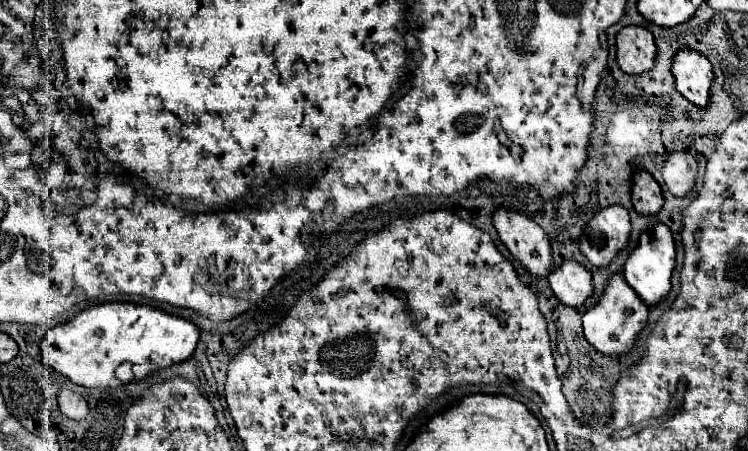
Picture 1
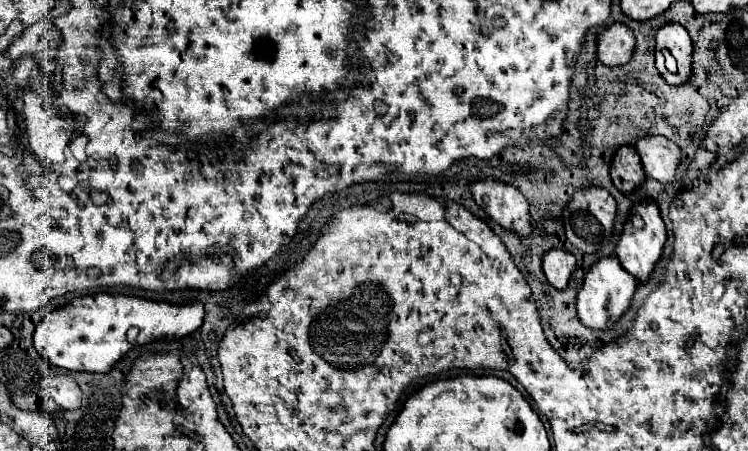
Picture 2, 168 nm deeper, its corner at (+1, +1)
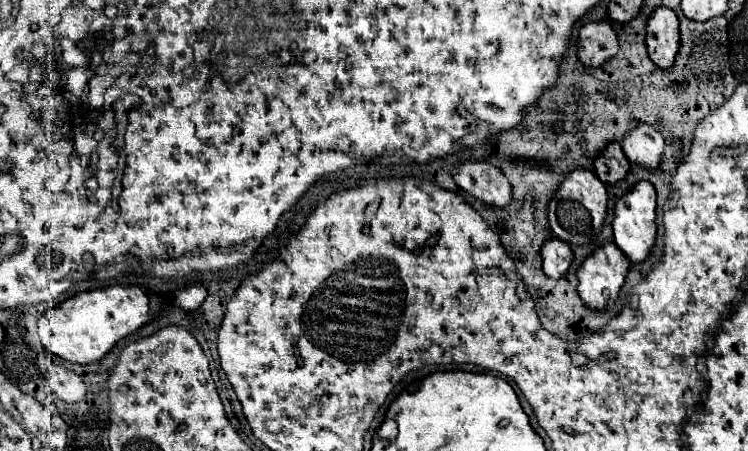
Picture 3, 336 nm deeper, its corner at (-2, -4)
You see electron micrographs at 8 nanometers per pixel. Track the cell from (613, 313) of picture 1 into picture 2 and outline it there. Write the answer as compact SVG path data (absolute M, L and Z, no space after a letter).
M616 257L600 259L586 273L584 287L580 289L580 293L576 297L578 319L590 329L610 329L610 327L614 327L616 321L630 309L636 287L638 287L638 281L626 269L622 269L622 265Z

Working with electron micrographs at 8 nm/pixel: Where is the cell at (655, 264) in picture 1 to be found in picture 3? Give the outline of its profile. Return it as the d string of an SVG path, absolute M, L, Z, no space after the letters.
M637 182L627 194L623 194L615 204L613 216L613 238L615 244L625 252L625 256L633 262L645 260L655 242L655 188L651 182Z

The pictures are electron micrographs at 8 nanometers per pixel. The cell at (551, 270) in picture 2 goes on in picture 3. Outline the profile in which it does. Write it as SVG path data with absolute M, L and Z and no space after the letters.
M551 238L543 242L541 258L543 258L543 272L549 278L563 278L571 266L573 252L567 242L561 242L559 238Z

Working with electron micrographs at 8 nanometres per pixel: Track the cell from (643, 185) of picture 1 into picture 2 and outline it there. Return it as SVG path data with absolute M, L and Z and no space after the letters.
M624 145L616 151L610 167L610 177L616 189L624 195L630 195L646 181L642 161L638 157L638 151L632 145Z

